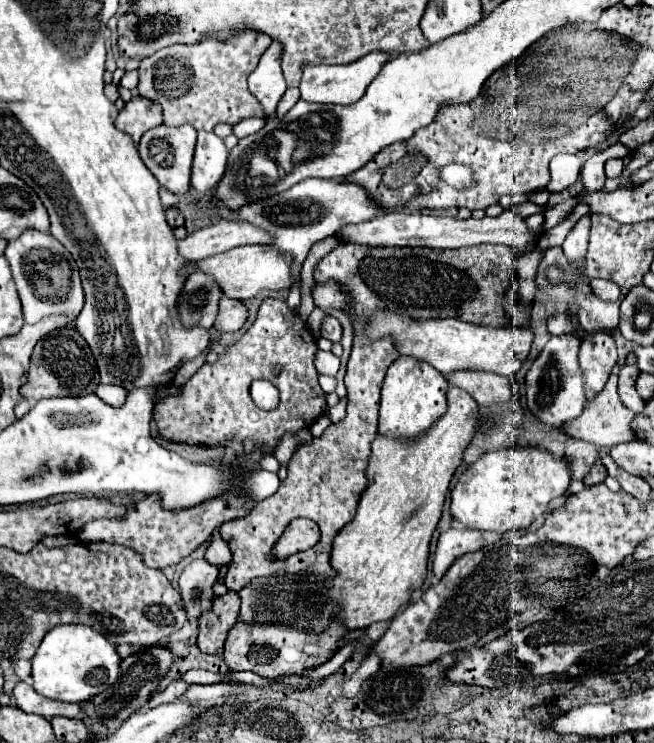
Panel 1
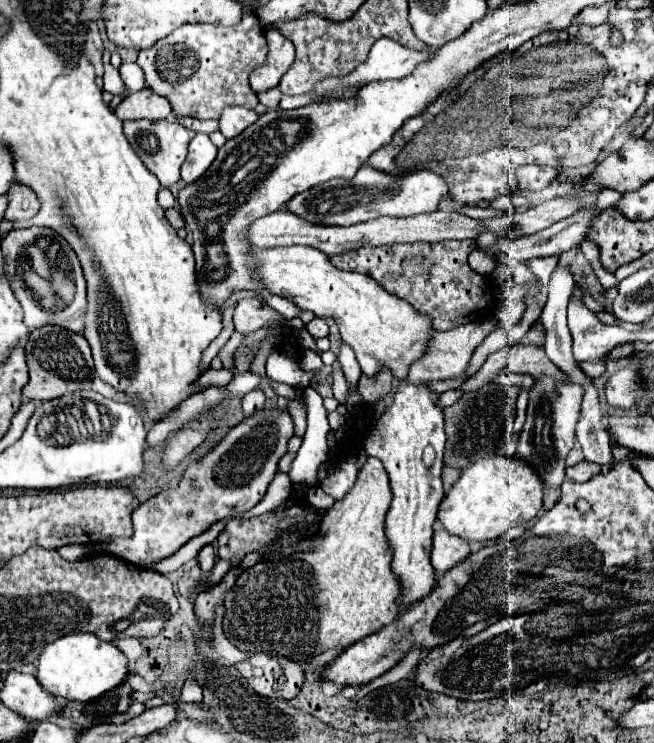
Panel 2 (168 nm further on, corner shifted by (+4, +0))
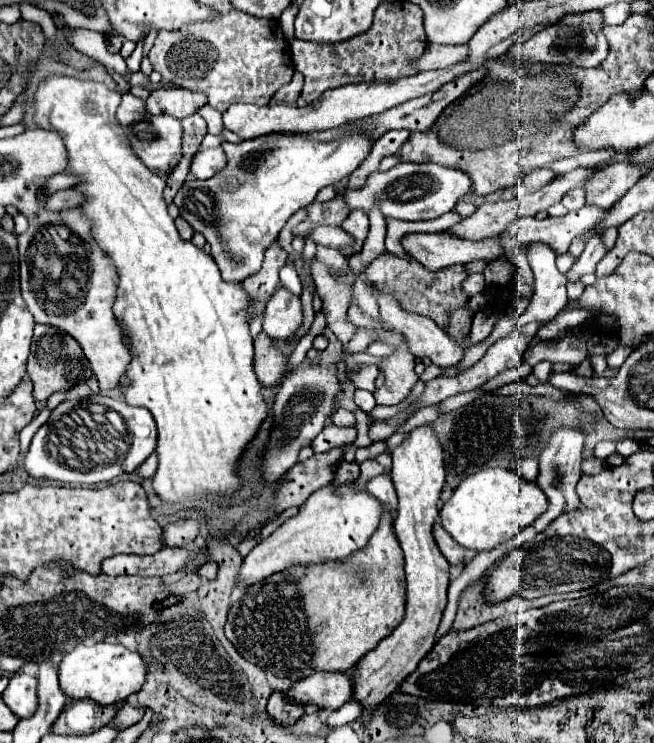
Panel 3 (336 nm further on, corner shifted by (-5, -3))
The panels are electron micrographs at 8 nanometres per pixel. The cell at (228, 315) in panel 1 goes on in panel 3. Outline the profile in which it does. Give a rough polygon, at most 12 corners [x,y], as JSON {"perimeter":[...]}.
{"perimeter":[[281,287],[265,305],[263,331],[281,341],[303,325],[301,297]]}

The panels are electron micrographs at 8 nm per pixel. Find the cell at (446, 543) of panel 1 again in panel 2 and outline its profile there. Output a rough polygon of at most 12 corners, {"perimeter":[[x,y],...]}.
{"perimeter":[[436,532],[432,566],[442,576],[470,554],[468,542]]}

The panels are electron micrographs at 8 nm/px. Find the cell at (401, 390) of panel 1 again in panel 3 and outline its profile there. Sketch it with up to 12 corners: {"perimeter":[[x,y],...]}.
{"perimeter":[[429,425],[393,449],[403,623],[353,669],[373,711],[435,643],[449,563],[431,525],[445,485]]}

